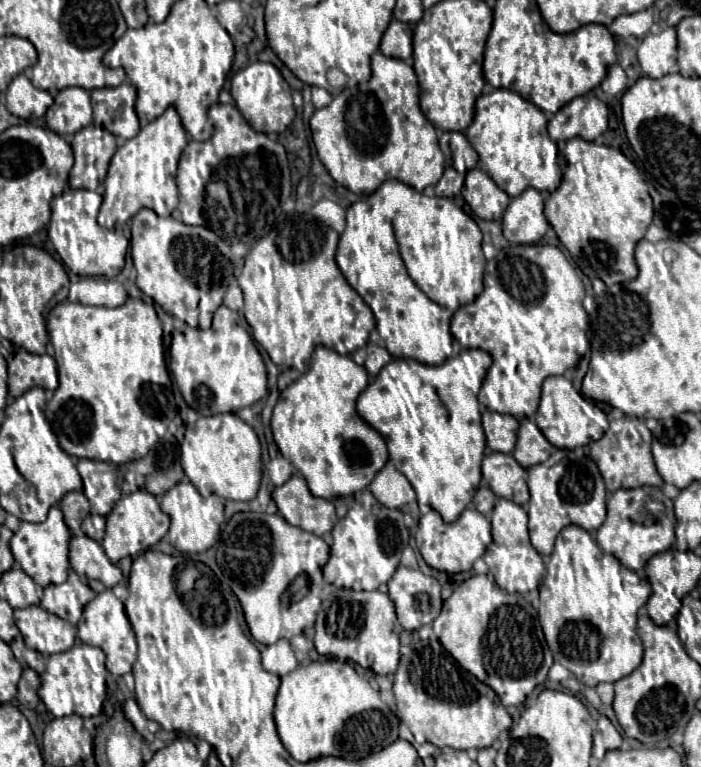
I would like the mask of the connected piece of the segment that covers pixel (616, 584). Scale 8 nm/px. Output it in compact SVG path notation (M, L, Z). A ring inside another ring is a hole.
M576 525L565 527L555 540L551 561L545 569L545 579L539 587L541 605L538 621L555 661L567 667L581 683L589 687L595 687L601 681L613 683L637 669L643 655L643 645L635 631L637 613L650 595L649 581L641 579L635 571L621 567L613 555L601 551L591 532ZM580 621L588 623L589 627L597 627L597 631L587 633L587 625L583 623L583 627L579 627ZM595 635L597 653L593 657L591 647Z

